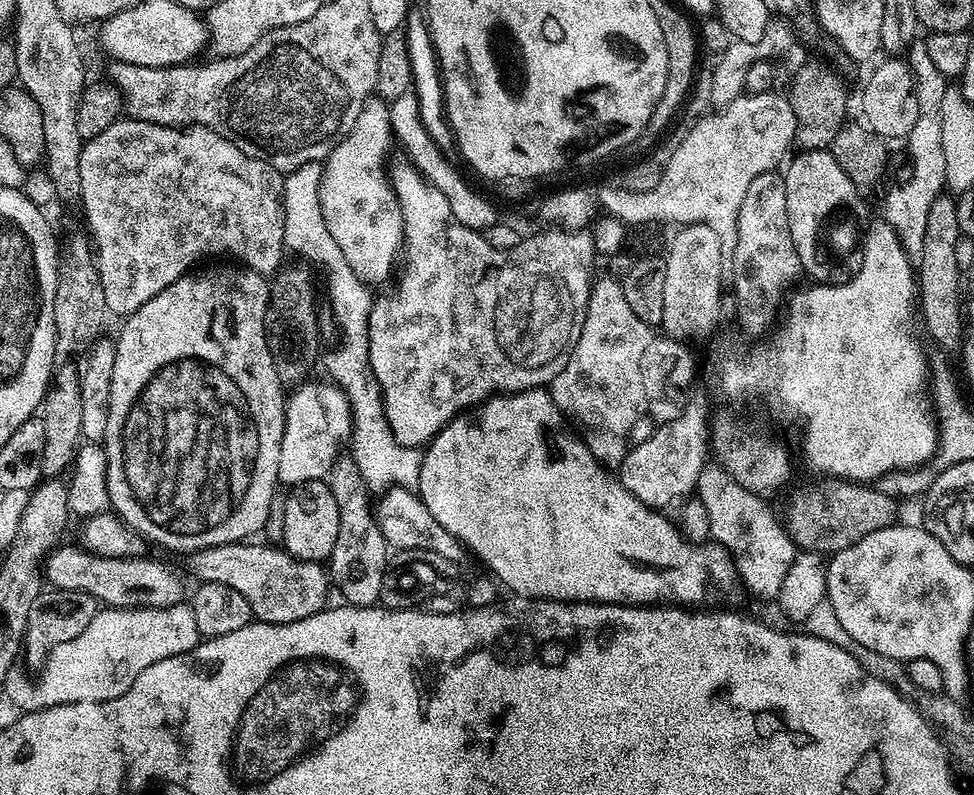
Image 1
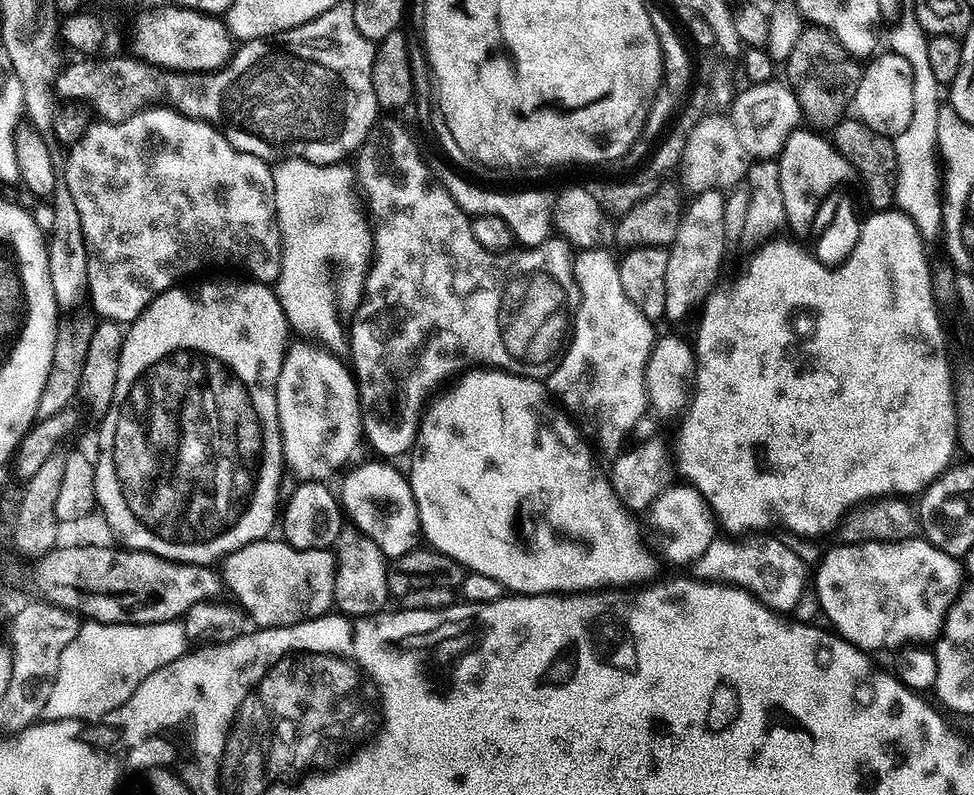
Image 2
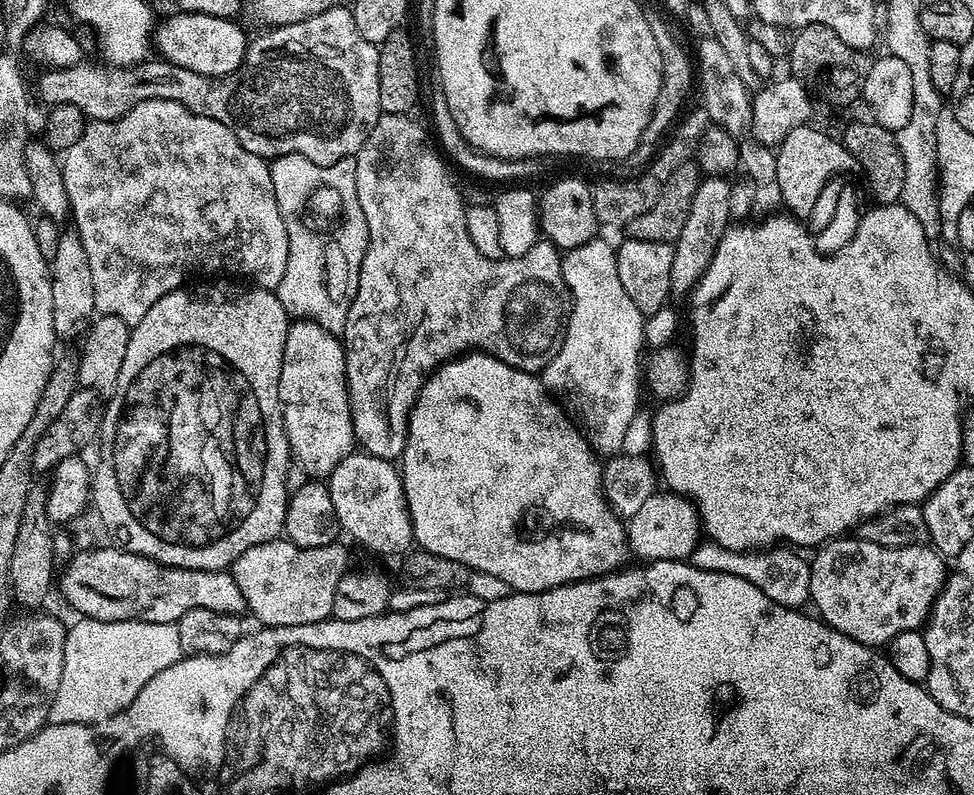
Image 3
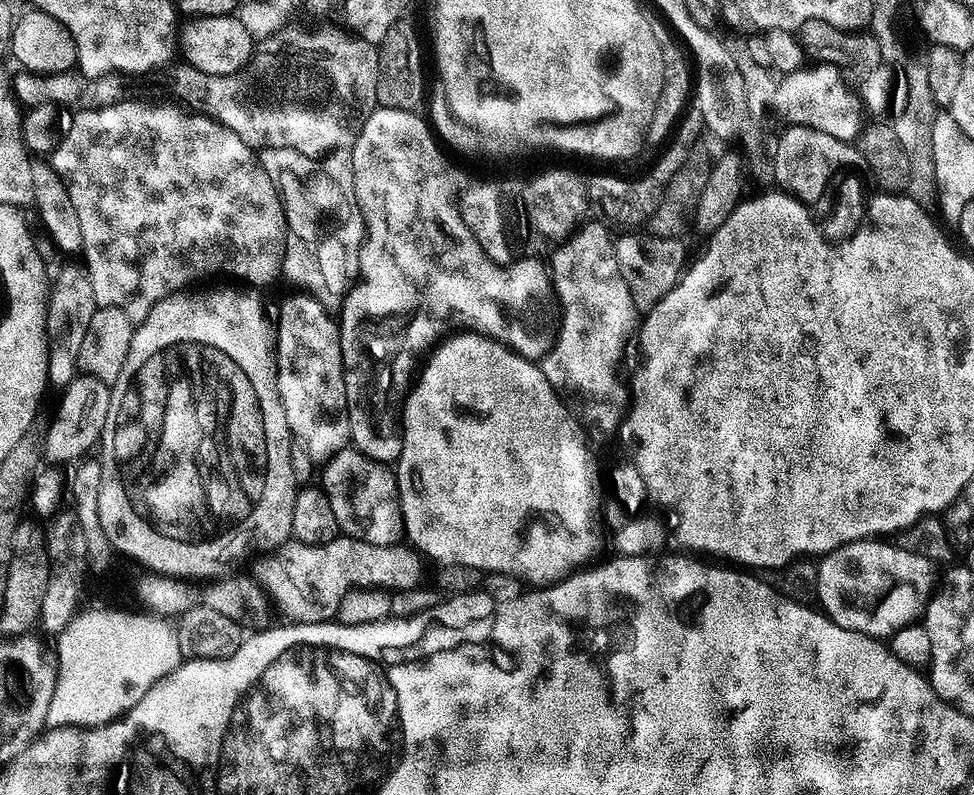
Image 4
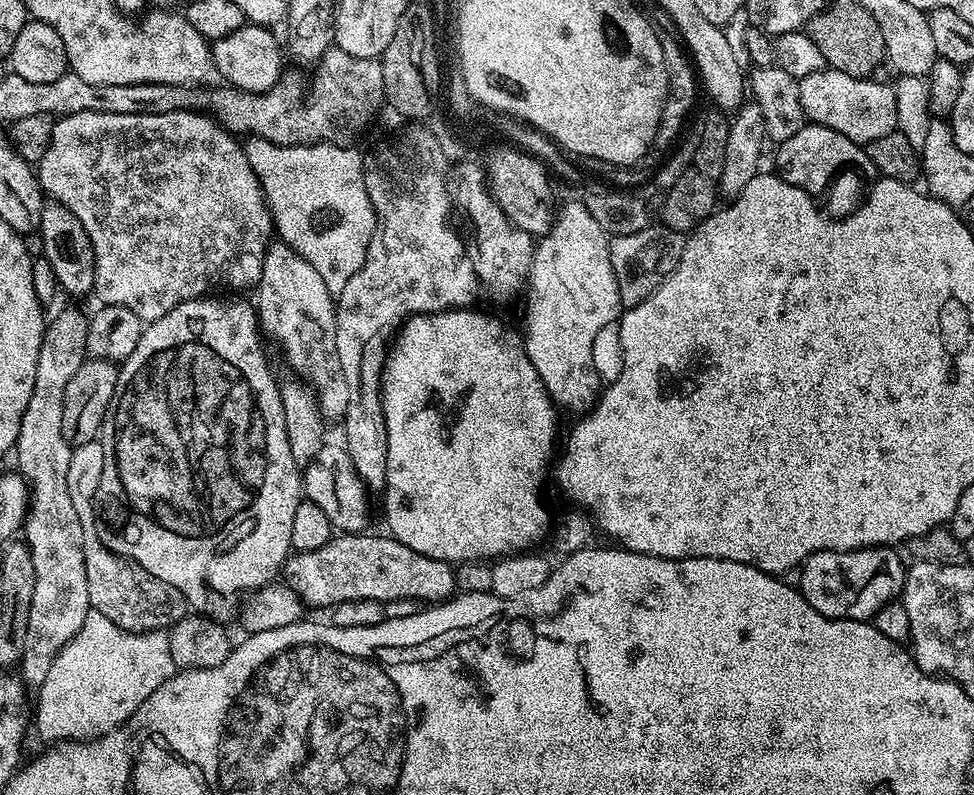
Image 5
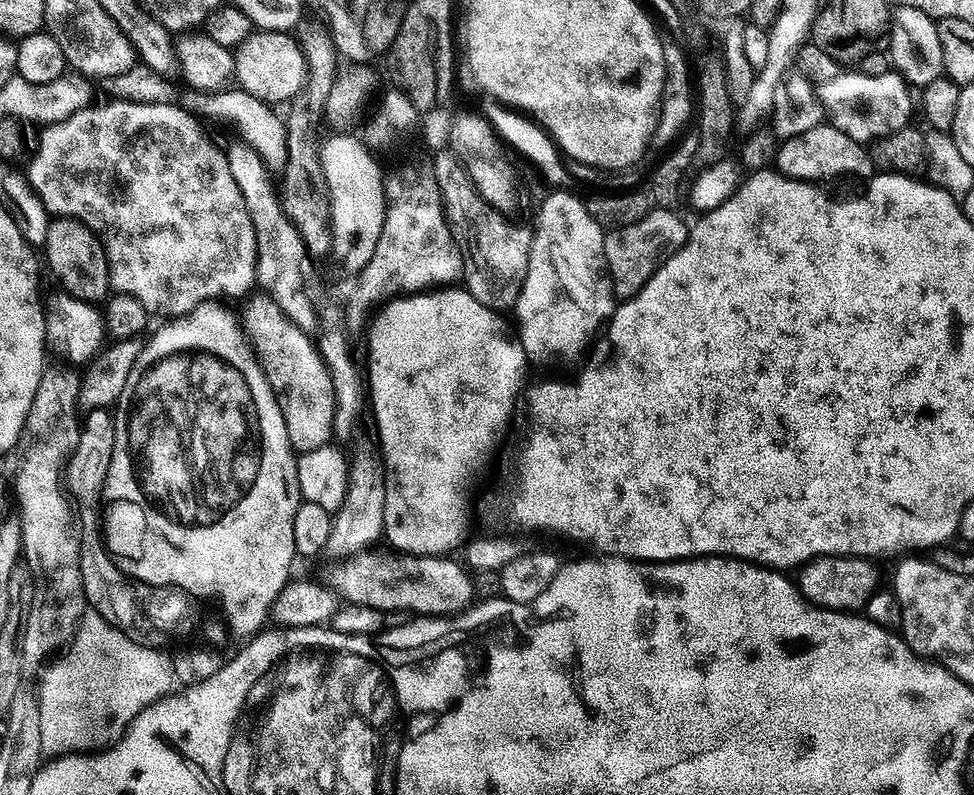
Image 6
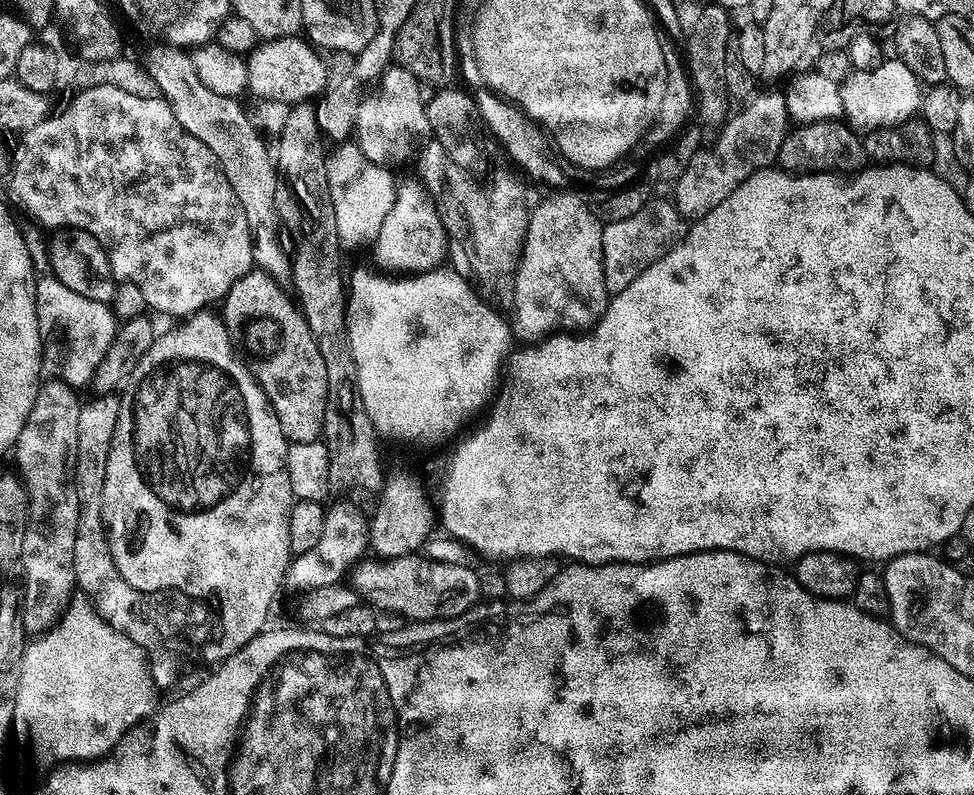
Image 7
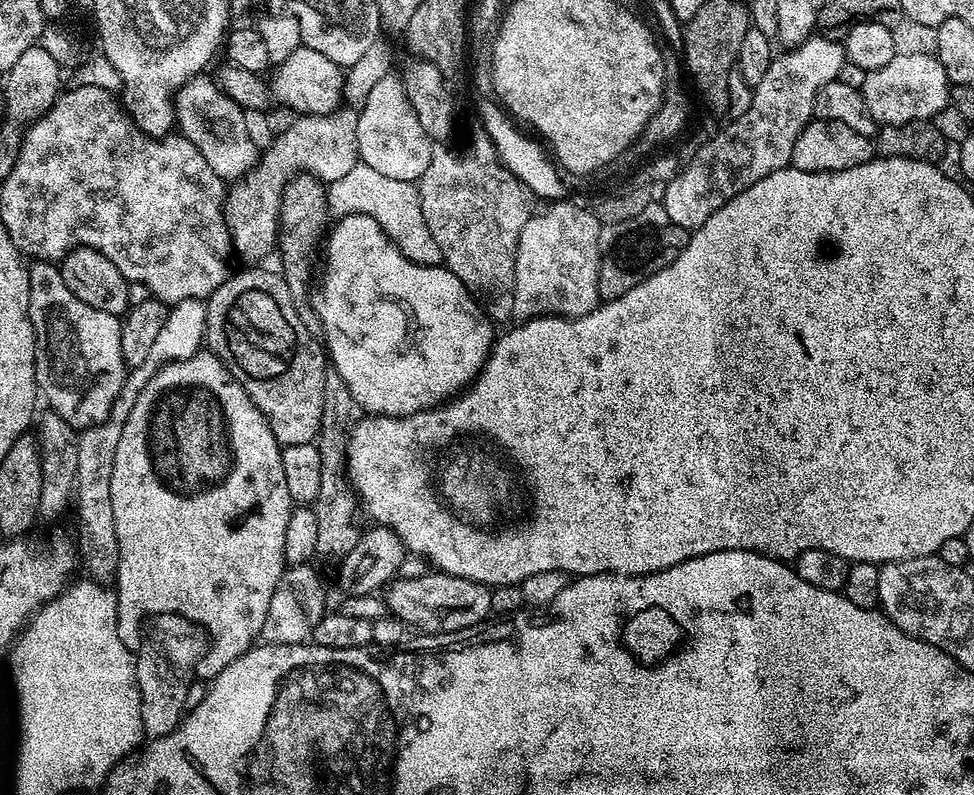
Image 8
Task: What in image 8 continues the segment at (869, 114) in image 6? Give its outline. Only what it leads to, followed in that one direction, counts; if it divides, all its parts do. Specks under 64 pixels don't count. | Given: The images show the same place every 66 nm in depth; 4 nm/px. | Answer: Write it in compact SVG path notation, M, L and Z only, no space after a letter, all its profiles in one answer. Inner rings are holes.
M904 52L894 56L886 66L869 71L863 78L862 93L877 125L901 124L911 120L932 120L943 108L949 107L948 75L935 55L924 52Z

